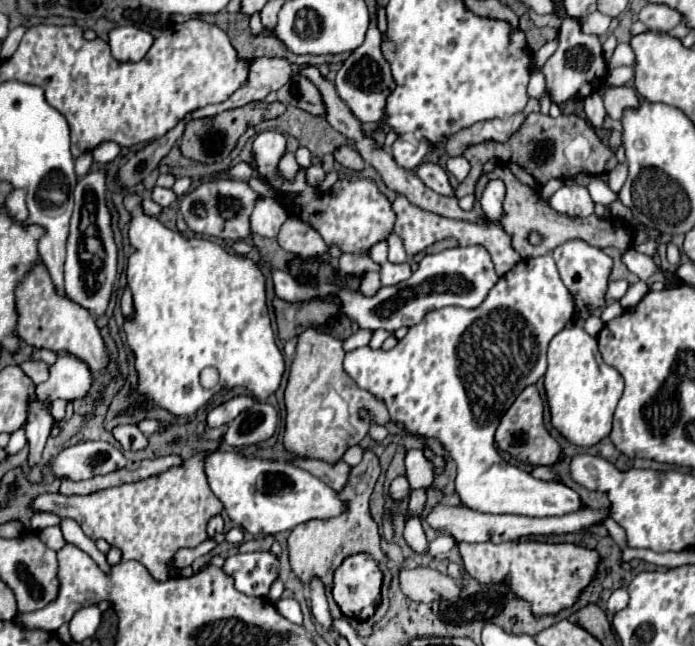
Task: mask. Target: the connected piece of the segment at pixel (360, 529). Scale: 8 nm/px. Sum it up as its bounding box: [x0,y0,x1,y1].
[289,451,389,597]

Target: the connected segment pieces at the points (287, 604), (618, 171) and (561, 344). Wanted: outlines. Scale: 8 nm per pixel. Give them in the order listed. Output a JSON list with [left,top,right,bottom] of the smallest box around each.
[[275,599,303,623],[609,163,627,193],[545,325,623,447]]

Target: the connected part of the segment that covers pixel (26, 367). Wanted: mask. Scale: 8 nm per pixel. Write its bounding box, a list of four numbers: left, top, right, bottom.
[20,361,49,387]

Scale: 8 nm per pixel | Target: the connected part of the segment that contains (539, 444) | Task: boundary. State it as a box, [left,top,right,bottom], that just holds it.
[495,385,563,467]

